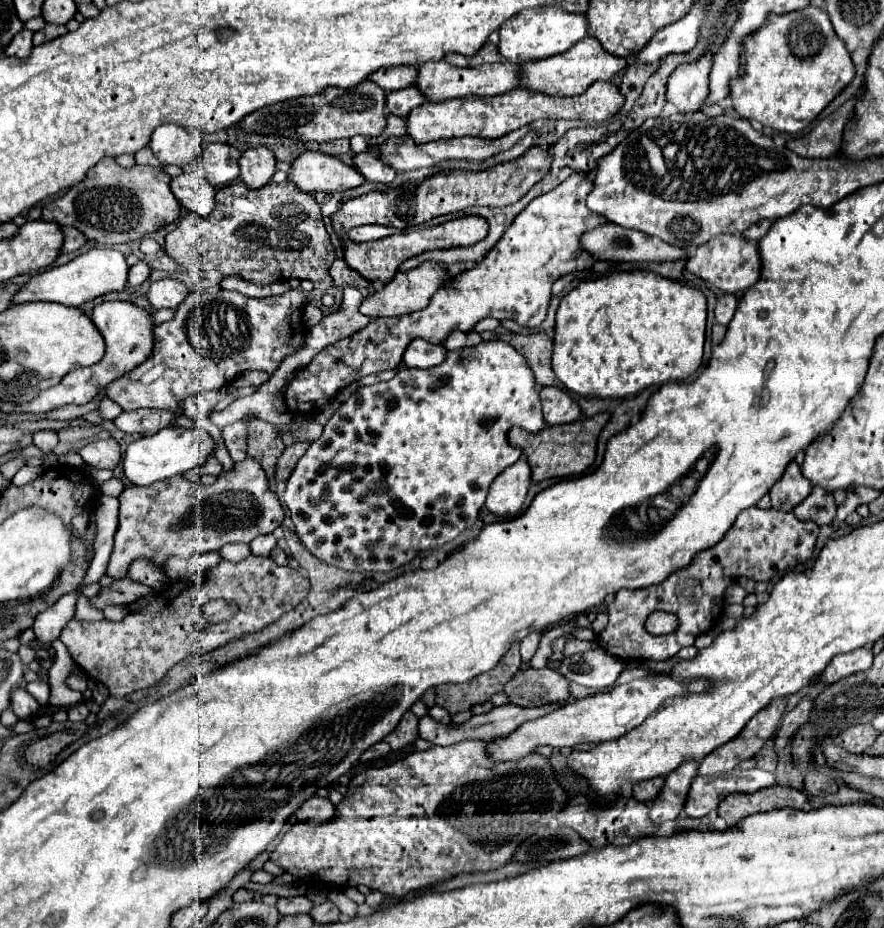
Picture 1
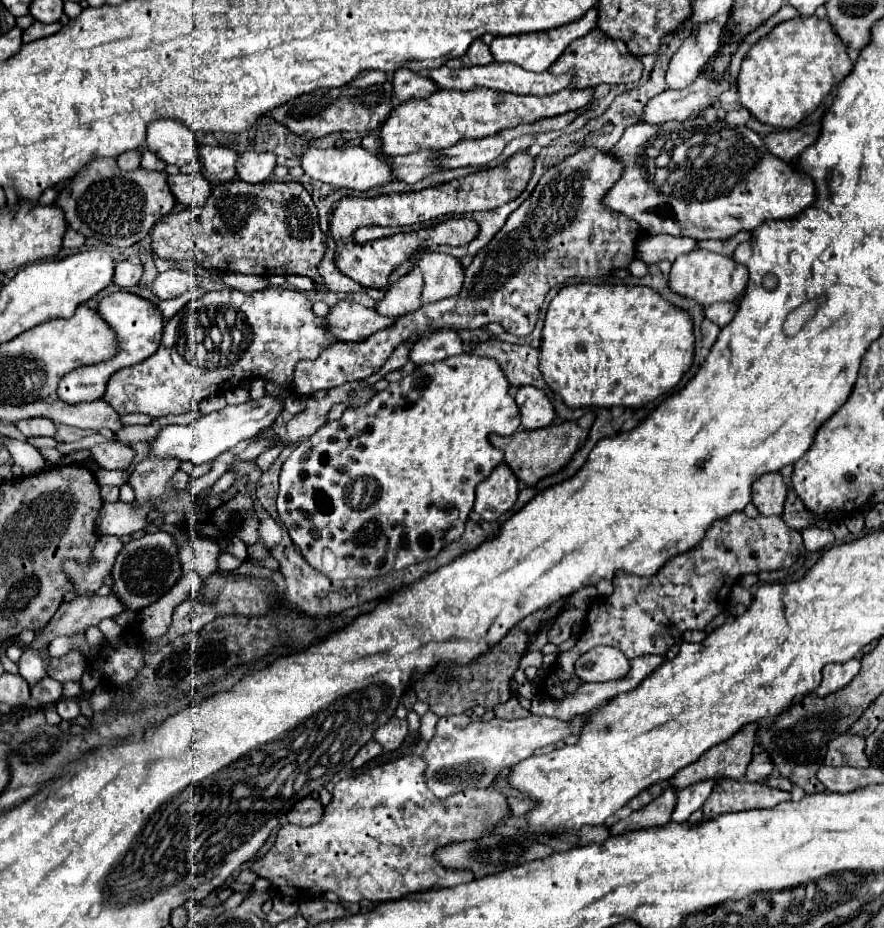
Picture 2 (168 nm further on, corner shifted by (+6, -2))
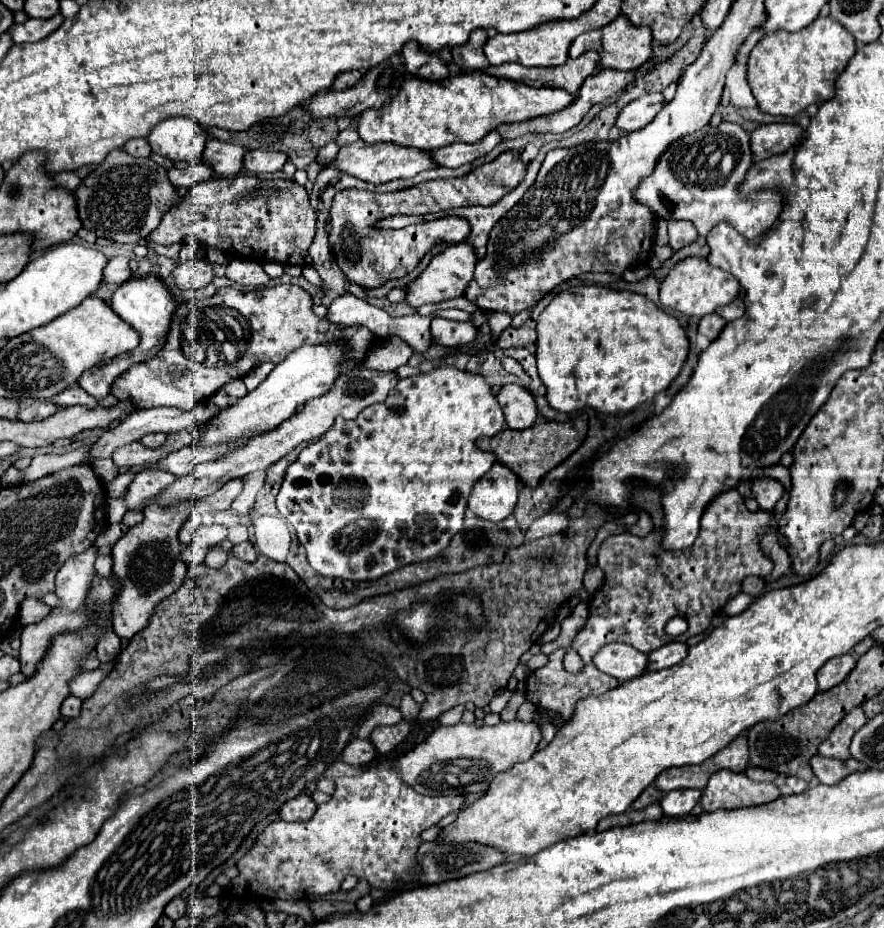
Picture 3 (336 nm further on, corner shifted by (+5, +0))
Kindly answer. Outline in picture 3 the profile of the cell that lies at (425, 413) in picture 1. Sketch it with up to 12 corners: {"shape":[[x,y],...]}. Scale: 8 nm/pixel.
{"shape":[[482,376],[402,378],[286,470],[322,576],[460,532],[504,430]]}

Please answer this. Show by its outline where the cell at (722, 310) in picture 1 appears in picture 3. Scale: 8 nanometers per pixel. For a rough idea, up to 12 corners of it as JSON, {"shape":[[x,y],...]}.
{"shape":[[742,298],[732,300],[730,304],[718,308],[722,318],[736,320],[746,308]]}

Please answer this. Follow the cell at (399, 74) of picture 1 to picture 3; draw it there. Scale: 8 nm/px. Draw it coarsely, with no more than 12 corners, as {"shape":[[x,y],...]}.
{"shape":[[360,70],[342,72],[336,76],[330,90],[342,90],[362,78]]}

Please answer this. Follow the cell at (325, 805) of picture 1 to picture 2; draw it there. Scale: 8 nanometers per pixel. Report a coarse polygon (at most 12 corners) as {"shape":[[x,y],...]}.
{"shape":[[307,796],[287,812],[297,826],[311,826],[321,820],[323,804]]}

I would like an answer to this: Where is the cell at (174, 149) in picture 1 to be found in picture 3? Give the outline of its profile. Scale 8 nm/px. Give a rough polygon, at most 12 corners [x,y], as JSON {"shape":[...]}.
{"shape":[[186,116],[162,120],[148,136],[152,152],[196,162],[206,130]]}

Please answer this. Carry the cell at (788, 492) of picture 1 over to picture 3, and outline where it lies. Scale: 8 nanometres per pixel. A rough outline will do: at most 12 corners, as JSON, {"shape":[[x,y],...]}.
{"shape":[[756,478],[752,496],[766,512],[782,498],[784,486],[774,478]]}

